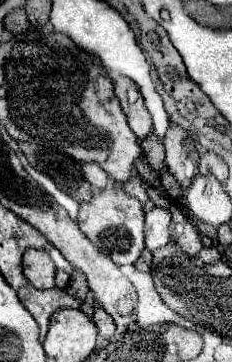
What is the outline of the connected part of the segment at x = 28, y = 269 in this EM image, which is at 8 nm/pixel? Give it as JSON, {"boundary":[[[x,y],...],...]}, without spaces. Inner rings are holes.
{"boundary":[[[27,250],[23,254],[23,274],[39,290],[55,286],[55,264],[45,250]]]}

